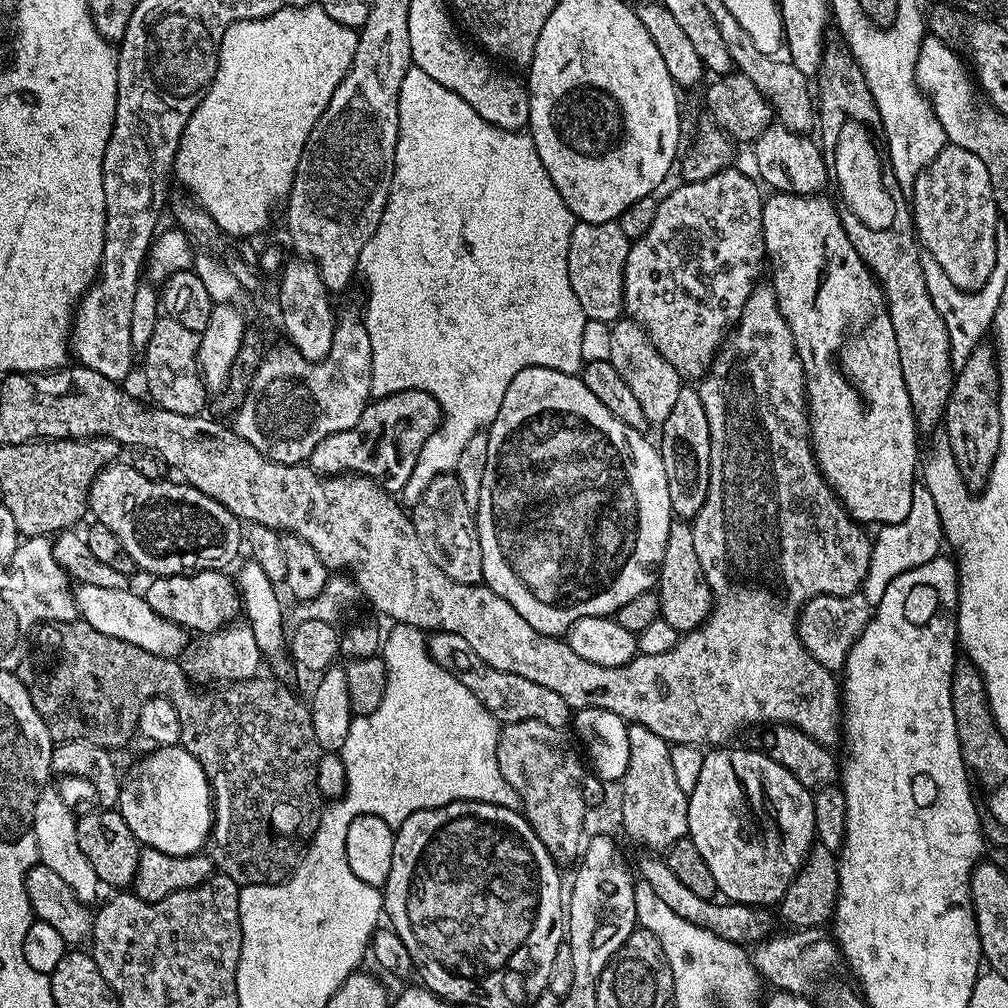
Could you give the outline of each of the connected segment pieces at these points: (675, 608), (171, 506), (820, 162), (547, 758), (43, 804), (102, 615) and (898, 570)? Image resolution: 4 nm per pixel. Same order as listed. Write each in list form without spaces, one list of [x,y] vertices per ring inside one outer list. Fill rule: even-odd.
[[[679,518],[673,519],[666,538],[666,550],[662,554],[658,573],[658,595],[660,598],[660,619],[670,622],[678,634],[692,632],[704,623],[712,611],[712,592],[704,575],[700,573],[698,553],[694,551],[694,534],[691,523]]]
[[[117,462],[96,475],[96,481],[88,489],[88,508],[93,512],[95,523],[106,526],[133,565],[137,564],[149,577],[186,576],[194,572],[224,570],[242,548],[242,524],[222,502],[202,494],[202,490],[187,482],[171,484],[171,479],[151,480],[142,478],[131,463]]]
[[[773,122],[754,141],[757,172],[755,175],[765,185],[768,183],[773,193],[792,192],[796,196],[810,196],[825,191],[824,183],[827,185],[830,180],[828,164],[824,161],[821,145],[810,137],[808,134],[793,132],[785,124]]]
[[[519,720],[504,724],[498,738],[498,770],[502,770],[502,778],[506,778],[518,794],[524,819],[557,862],[577,859],[585,839],[586,813],[580,789],[580,764],[560,735],[561,729],[546,726],[546,722]]]
[[[69,776],[63,781],[60,792],[55,786],[44,789],[44,793],[38,798],[34,806],[34,814],[30,830],[36,839],[39,863],[45,864],[62,882],[74,890],[74,894],[82,903],[91,905],[92,899],[96,896],[96,891],[102,888],[100,880],[94,874],[94,866],[86,862],[86,854],[82,854],[82,846],[78,846],[78,830],[76,829],[77,813],[72,813],[72,808],[68,805],[68,800],[84,800],[87,796],[93,795],[90,782],[86,782],[81,776]]]
[[[77,583],[74,599],[79,619],[94,626],[94,630],[102,634],[113,636],[122,642],[130,642],[155,656],[179,657],[189,647],[189,633],[182,626],[162,618],[162,614],[154,614],[143,595],[139,591],[132,591],[128,588],[106,590],[102,586]]]
[[[918,484],[911,498],[910,513],[902,522],[883,525],[874,536],[872,557],[868,573],[862,585],[868,594],[879,594],[886,590],[886,586],[906,570],[914,566],[922,566],[922,562],[930,562],[939,555],[942,547],[943,533],[936,504],[929,490]],[[873,592],[873,593],[872,593]]]

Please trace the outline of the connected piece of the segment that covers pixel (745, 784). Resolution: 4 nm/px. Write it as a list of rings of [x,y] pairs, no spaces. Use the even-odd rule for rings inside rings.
[[[720,746],[705,755],[702,774],[698,774],[698,786],[688,793],[687,839],[698,846],[698,854],[702,854],[706,866],[710,866],[710,874],[714,874],[716,891],[725,901],[776,906],[816,839],[812,792],[766,753],[732,747],[736,746]]]

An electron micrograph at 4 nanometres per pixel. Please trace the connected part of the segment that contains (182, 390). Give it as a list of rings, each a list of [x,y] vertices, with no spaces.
[[[160,318],[153,326],[148,345],[144,348],[144,376],[148,379],[148,392],[152,395],[151,403],[155,407],[187,416],[199,416],[205,411],[206,389],[196,364],[199,342],[198,333],[186,330],[186,326],[173,320]]]

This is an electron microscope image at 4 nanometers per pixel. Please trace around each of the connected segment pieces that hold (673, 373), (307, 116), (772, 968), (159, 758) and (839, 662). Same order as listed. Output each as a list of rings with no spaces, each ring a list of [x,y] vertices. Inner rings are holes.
[[[621,318],[612,324],[610,334],[610,358],[608,359],[622,374],[622,382],[630,386],[635,400],[642,406],[642,414],[646,414],[649,425],[662,426],[666,418],[670,418],[670,410],[678,399],[678,390],[682,387],[682,377],[666,358],[652,345],[652,339],[646,334],[641,324],[631,318]]]
[[[316,2],[305,8],[283,8],[257,20],[236,20],[226,30],[216,77],[186,122],[174,165],[181,189],[191,193],[197,205],[218,222],[225,237],[258,235],[267,226],[272,207],[287,197],[306,138],[350,70],[357,35],[357,29],[334,22]]]
[[[823,927],[788,930],[785,936],[772,936],[769,940],[766,939],[761,939],[755,945],[757,948],[751,949],[752,964],[767,983],[769,980],[773,984],[773,989],[781,992],[808,996],[827,972],[841,967],[840,947]]]
[[[156,746],[148,752],[132,769],[122,776],[118,811],[126,826],[130,826],[130,834],[145,848],[162,850],[162,854],[171,856],[195,856],[200,848],[209,843],[214,823],[214,801],[212,788],[208,784],[206,774],[194,758],[182,746]]]
[[[864,594],[851,596],[816,596],[807,600],[798,613],[796,625],[802,646],[826,670],[839,673],[844,667],[846,658],[854,646],[854,642],[862,634],[870,619],[870,600]]]

